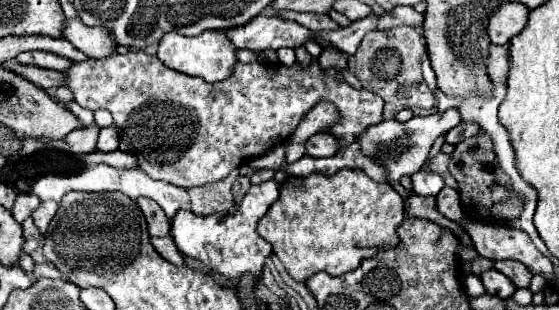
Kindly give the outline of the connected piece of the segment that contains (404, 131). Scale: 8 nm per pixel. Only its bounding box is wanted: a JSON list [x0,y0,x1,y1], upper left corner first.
[356,109,462,191]

